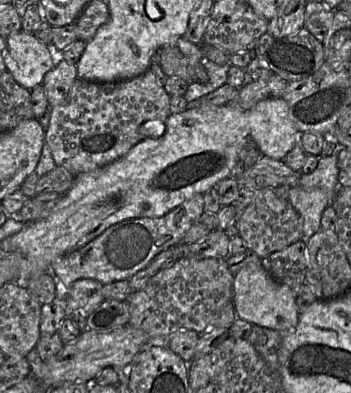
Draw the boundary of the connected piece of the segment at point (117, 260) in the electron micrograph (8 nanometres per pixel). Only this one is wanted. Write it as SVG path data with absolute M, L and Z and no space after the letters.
M198 194L162 217L134 218L108 227L82 248L53 260L50 271L58 280L57 293L67 295L69 288L79 279L97 280L103 285L129 280L146 268L159 253L182 243L185 234L203 213L204 194Z

